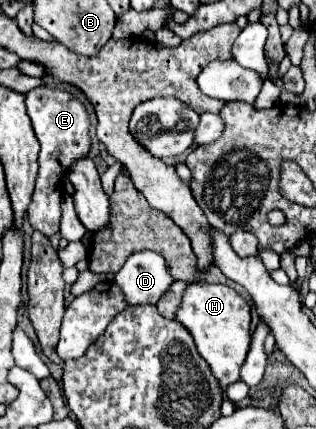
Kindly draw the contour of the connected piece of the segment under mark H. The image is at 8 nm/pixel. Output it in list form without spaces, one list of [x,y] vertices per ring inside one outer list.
[[[196,282],[188,286],[180,312],[176,312],[176,320],[180,320],[180,324],[192,334],[200,356],[208,362],[222,392],[226,392],[230,384],[240,380],[240,368],[246,360],[252,340],[250,332],[252,314],[250,314],[250,304],[236,290],[222,284]]]

